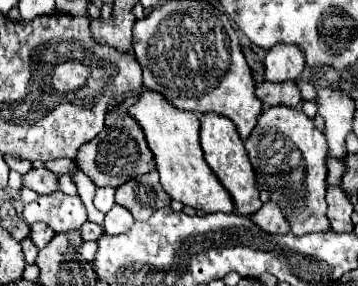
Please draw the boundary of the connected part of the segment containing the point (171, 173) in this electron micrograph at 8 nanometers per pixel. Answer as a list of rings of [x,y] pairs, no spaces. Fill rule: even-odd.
[[[144,91],[128,113],[136,117],[136,121],[140,121],[148,147],[154,153],[156,169],[160,173],[160,183],[172,199],[204,213],[214,213],[214,211],[234,213],[234,201],[230,193],[224,187],[220,187],[218,177],[212,173],[212,169],[208,167],[202,155],[198,141],[200,121],[196,113],[180,111],[172,107],[168,101],[164,101],[164,97],[154,95],[152,91]]]

